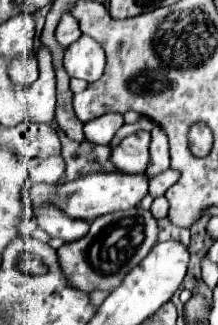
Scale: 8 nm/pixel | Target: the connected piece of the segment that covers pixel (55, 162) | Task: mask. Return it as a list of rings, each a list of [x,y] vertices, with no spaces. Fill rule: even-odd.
[[[36,156],[26,162],[26,170],[30,176],[30,184],[56,184],[64,172],[64,160],[62,156]]]

